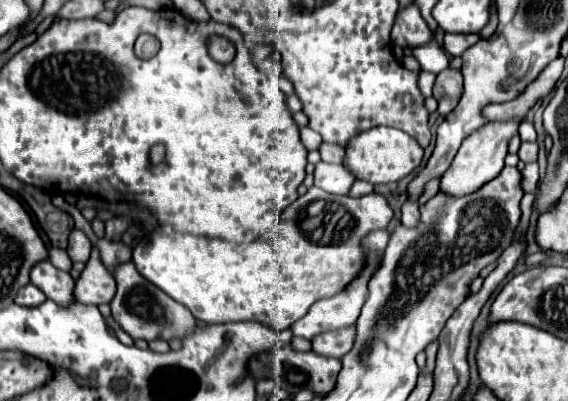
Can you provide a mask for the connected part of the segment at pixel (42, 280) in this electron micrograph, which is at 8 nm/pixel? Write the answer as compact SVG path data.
M50 261L34 265L30 271L30 283L58 305L70 305L74 301L74 279L70 273L56 269Z

